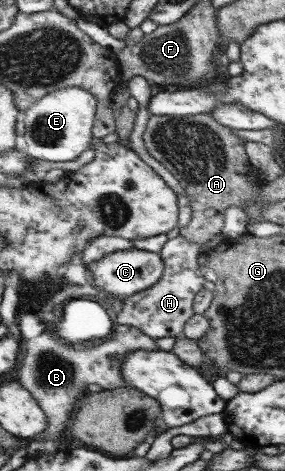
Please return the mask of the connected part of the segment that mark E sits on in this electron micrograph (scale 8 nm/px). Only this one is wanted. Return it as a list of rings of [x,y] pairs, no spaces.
[[[68,87],[59,89],[38,99],[31,108],[26,111],[22,119],[25,123],[25,134],[23,139],[27,144],[26,152],[36,159],[44,161],[74,161],[86,150],[90,150],[92,139],[94,139],[93,127],[97,116],[97,107],[100,101],[87,89]]]

